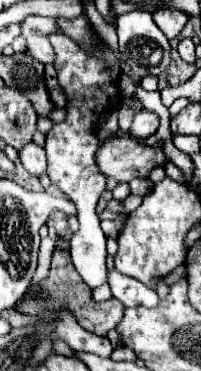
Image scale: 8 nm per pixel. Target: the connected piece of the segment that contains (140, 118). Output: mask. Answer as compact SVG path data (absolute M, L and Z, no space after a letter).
M141 109L139 113L135 113L135 119L133 119L133 127L131 127L131 133L133 137L137 137L139 141L153 135L159 127L159 117L157 113L153 111L147 111L147 109Z

